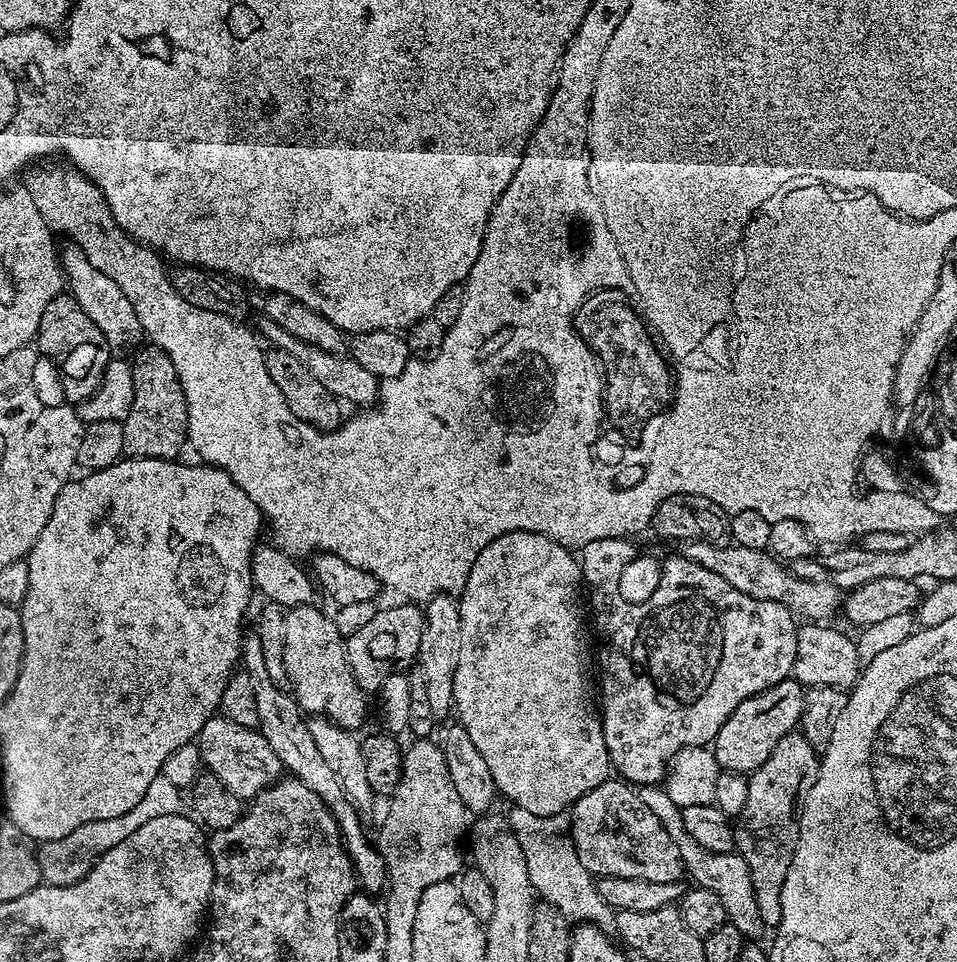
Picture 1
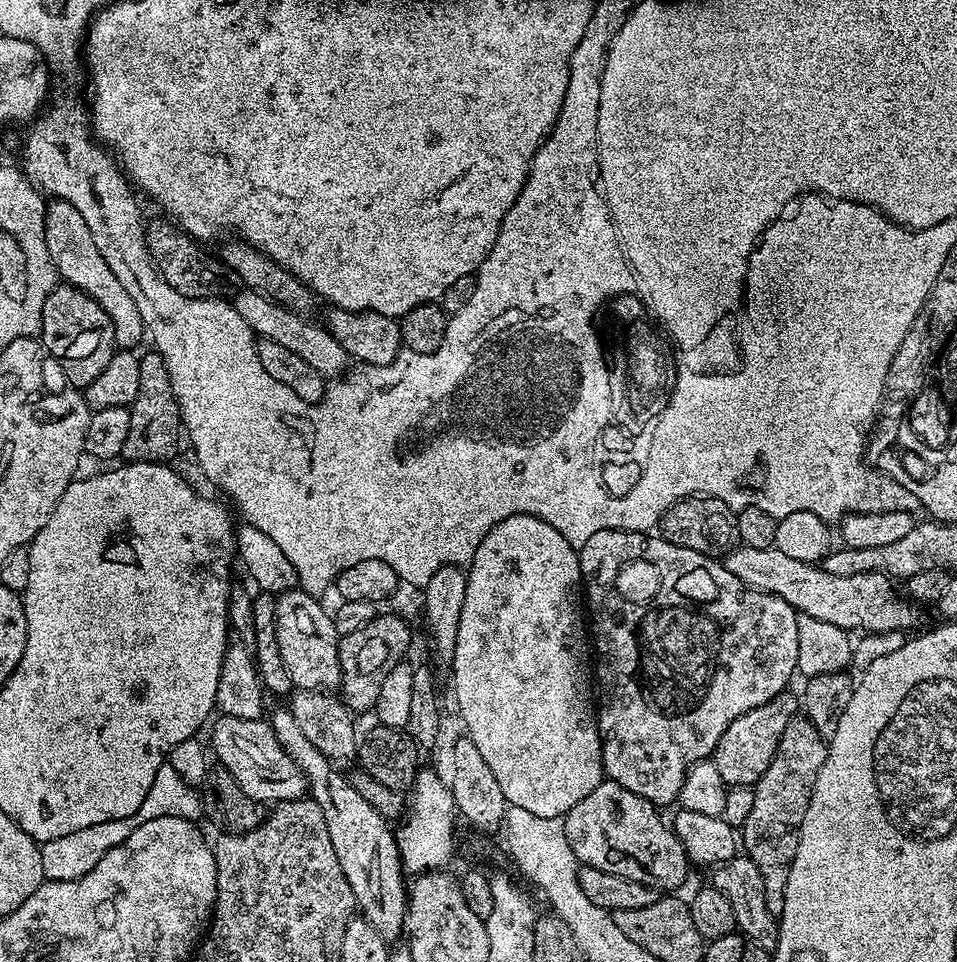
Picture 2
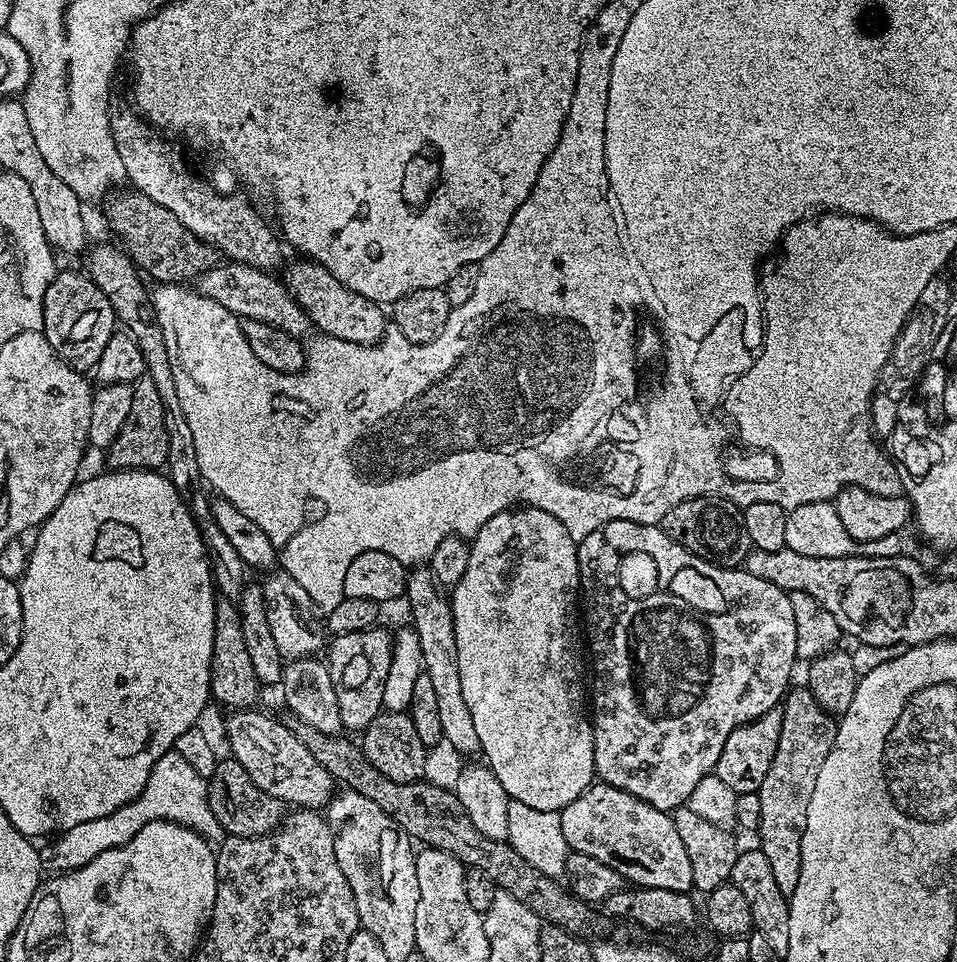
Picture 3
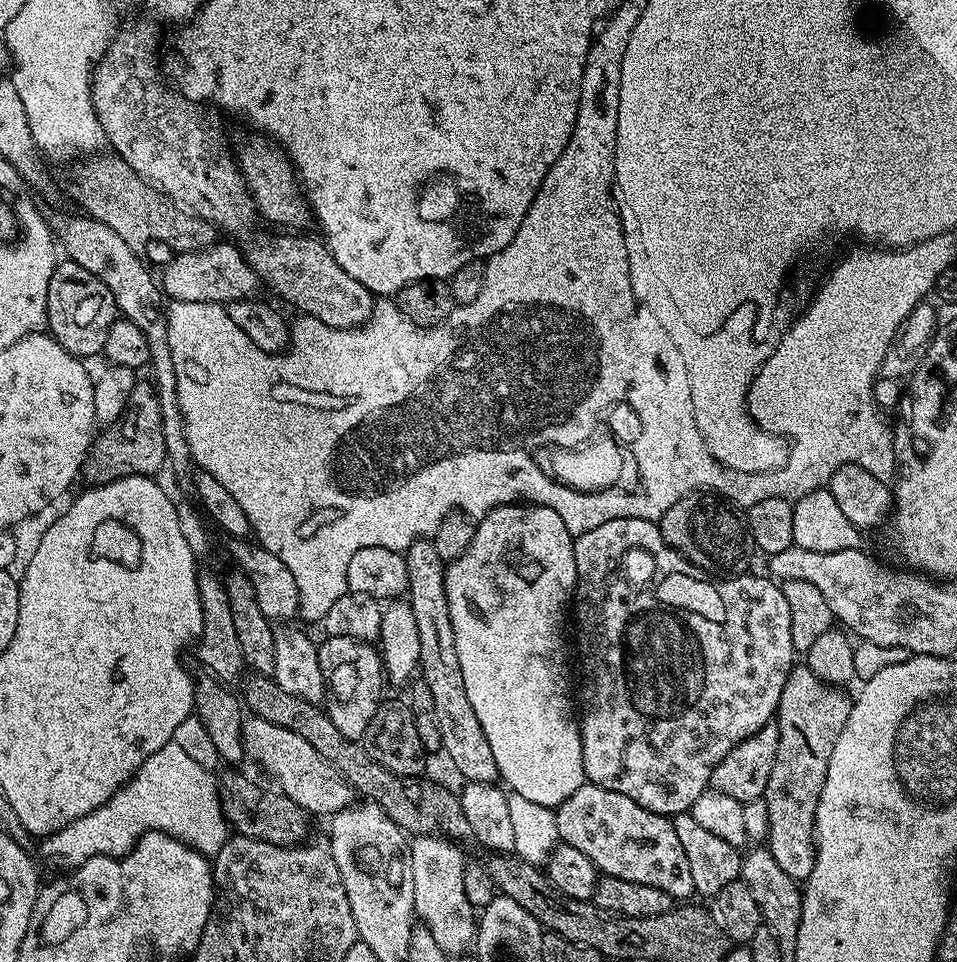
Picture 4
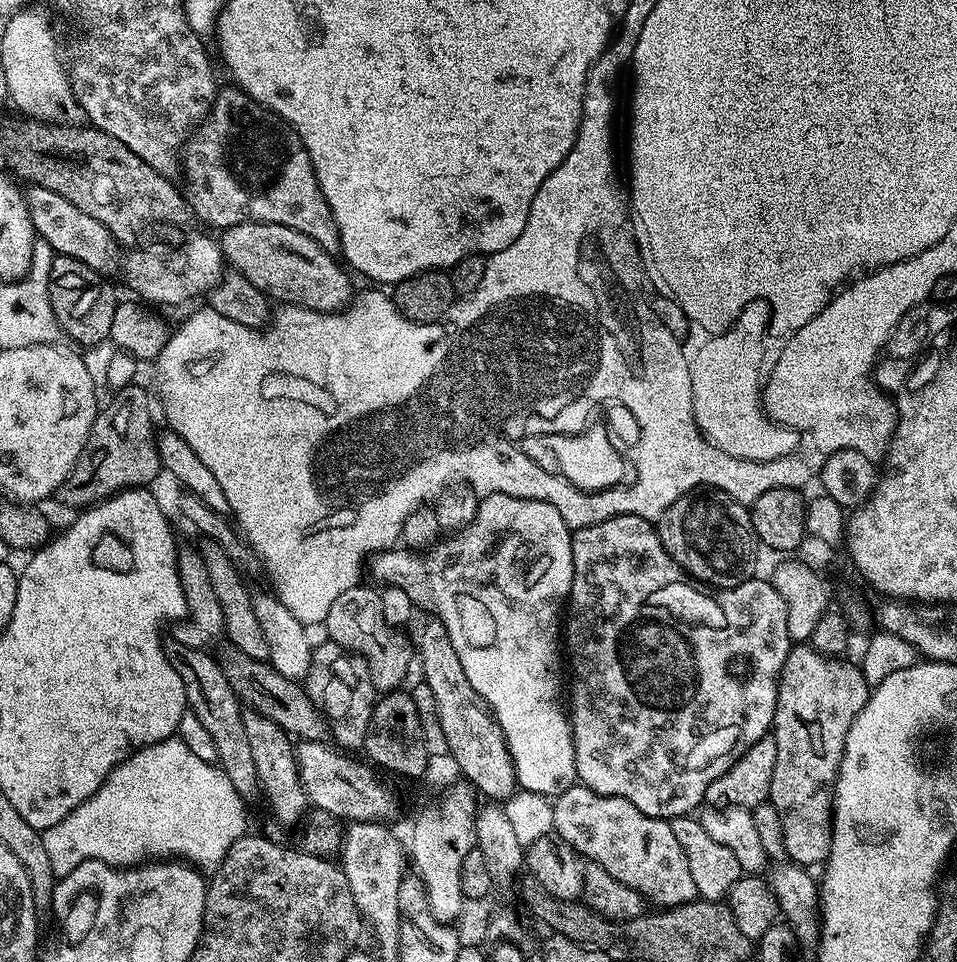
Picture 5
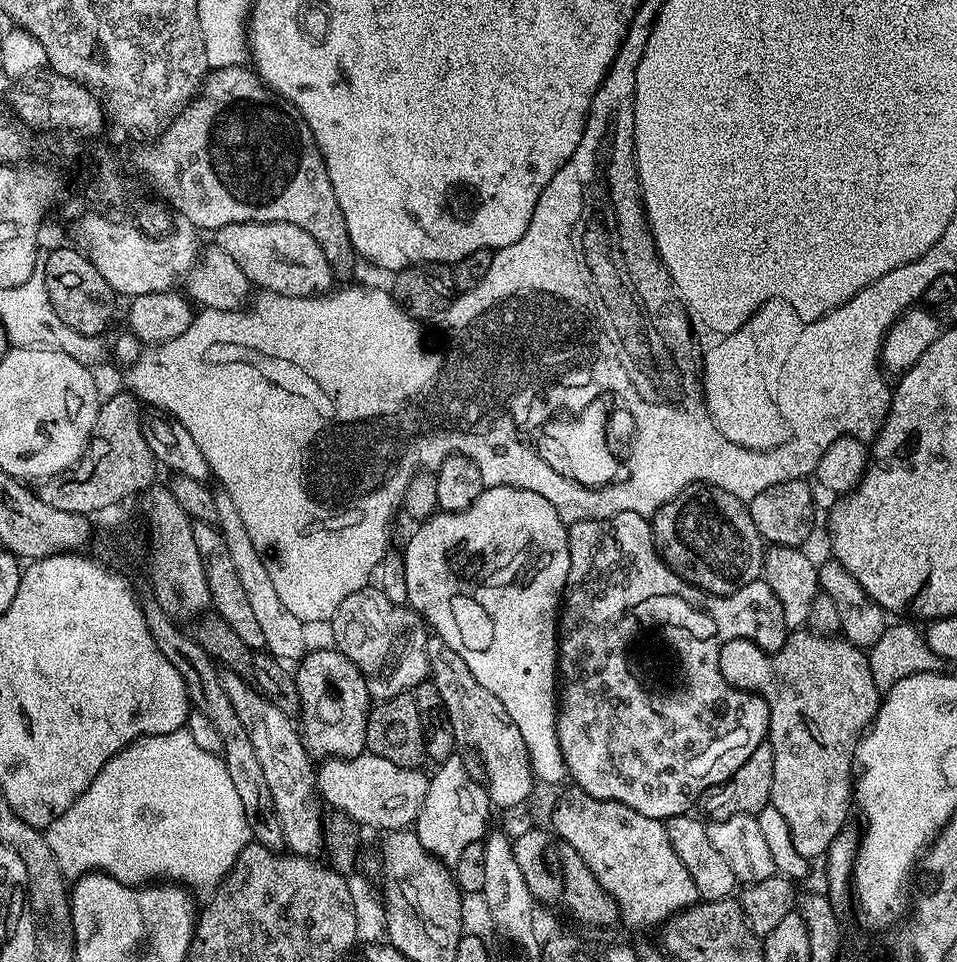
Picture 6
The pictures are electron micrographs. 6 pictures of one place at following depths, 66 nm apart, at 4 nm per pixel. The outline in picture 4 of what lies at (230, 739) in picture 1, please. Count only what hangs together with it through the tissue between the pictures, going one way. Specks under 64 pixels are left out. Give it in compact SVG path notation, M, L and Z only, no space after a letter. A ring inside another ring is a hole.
M249 715L244 721L244 746L249 757L260 760L260 764L273 776L275 787L285 792L291 800L298 802L313 817L331 817L353 803L354 791L342 773L335 768L306 738L266 722L266 718Z

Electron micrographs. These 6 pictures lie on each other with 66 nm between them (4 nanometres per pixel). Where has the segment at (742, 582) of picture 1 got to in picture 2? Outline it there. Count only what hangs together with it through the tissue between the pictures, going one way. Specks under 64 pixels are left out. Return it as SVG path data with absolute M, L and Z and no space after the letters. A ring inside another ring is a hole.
M741 546L723 557L722 562L726 566L726 570L730 570L730 574L734 574L734 578L738 578L746 587L753 588L756 592L765 592L782 598L791 608L795 608L797 613L810 618L822 618L822 622L830 622L845 630L861 628L859 631L864 634L903 633L904 628L910 627L916 620L916 612L911 608L913 605L907 599L904 601L896 597L896 592L892 589L891 584L893 581L887 572L867 572L853 576L830 574L819 563L807 564L797 559L791 559L775 547L745 548Z

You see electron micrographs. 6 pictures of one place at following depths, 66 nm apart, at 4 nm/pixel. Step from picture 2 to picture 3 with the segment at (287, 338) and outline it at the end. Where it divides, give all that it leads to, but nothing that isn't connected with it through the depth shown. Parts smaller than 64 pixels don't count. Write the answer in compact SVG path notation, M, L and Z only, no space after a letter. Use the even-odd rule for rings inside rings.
M232 262L227 266L229 268L211 268L209 272L204 272L198 277L198 290L203 296L214 298L214 302L218 302L220 308L226 309L237 318L266 322L293 338L304 338L309 335L310 321L306 310L301 308L299 302L290 295L277 277L275 280L275 275L246 264Z

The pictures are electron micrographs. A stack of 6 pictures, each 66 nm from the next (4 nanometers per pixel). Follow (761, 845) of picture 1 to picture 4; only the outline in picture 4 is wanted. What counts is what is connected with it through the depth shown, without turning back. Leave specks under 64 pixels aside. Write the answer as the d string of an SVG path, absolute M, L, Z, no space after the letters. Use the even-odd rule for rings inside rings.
M796 666L786 678L780 704L776 707L774 723L778 726L778 754L774 758L774 770L770 770L770 782L766 782L762 797L768 815L766 846L774 862L778 862L778 866L782 866L782 870L786 870L786 874L790 874L790 878L797 882L807 880L816 861L814 833L818 798L822 794L822 782L826 780L826 770L830 766L830 754L834 754L834 742L838 742L838 734L842 734L842 726L846 726L846 718L852 709L852 700L844 692L847 691L821 682L820 677L814 675L808 667Z

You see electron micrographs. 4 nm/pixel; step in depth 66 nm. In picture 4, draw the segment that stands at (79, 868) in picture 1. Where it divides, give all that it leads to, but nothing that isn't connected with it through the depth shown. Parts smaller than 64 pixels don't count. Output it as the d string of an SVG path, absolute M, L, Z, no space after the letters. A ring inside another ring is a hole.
M162 746L98 810L70 822L55 836L39 841L39 859L52 868L71 870L95 856L125 856L147 832L178 836L183 844L197 848L212 858L228 840L230 825L220 808L218 780L211 771L198 765L180 746Z

